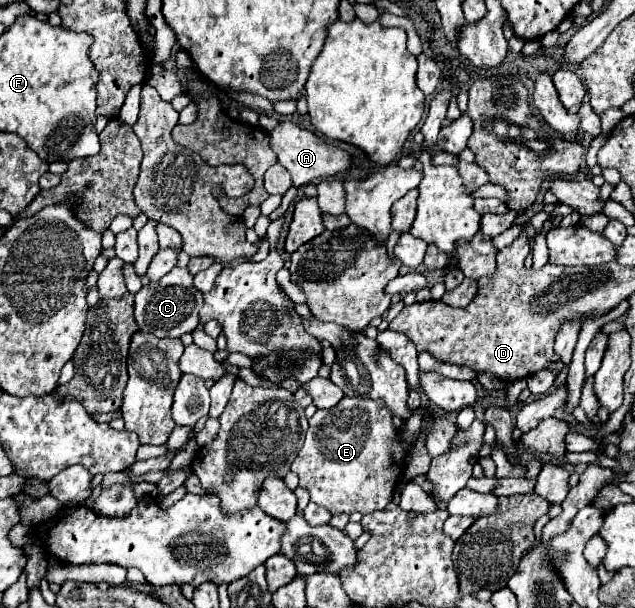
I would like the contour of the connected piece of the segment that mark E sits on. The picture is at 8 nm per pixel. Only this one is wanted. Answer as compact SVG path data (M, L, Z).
M343 397L335 407L319 409L309 419L305 445L291 471L299 475L299 485L309 491L311 501L331 515L355 511L365 515L391 501L395 483L403 475L405 453L401 431L393 427L391 411L383 401Z

